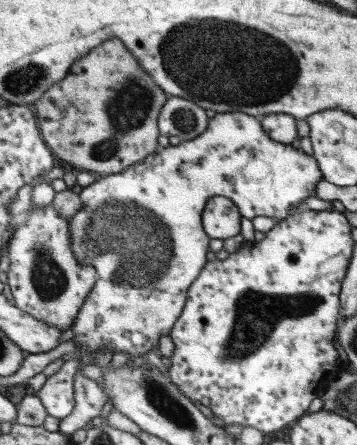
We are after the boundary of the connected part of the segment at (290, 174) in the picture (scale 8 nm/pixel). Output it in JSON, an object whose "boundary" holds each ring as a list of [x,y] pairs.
{"boundary":[[[242,112],[217,113],[210,119],[210,124],[206,132],[200,136],[188,141],[181,141],[177,146],[169,146],[168,148],[160,148],[157,153],[146,157],[144,161],[129,166],[125,171],[118,174],[103,176],[101,179],[94,182],[90,186],[83,187],[80,195],[84,200],[82,210],[79,210],[76,215],[69,219],[70,228],[72,228],[72,250],[76,253],[76,258],[80,265],[90,265],[96,268],[96,284],[92,288],[92,292],[86,298],[86,304],[82,306],[81,312],[74,321],[72,330],[74,331],[74,344],[79,345],[79,349],[83,350],[81,365],[90,363],[93,366],[92,360],[85,356],[86,351],[98,351],[108,348],[112,355],[120,351],[126,351],[134,359],[139,359],[143,354],[152,350],[152,347],[158,348],[160,336],[172,333],[174,325],[180,320],[182,313],[185,312],[186,301],[189,300],[189,290],[193,288],[194,281],[201,276],[202,270],[205,269],[208,263],[208,251],[210,251],[210,236],[205,230],[203,222],[203,213],[205,206],[210,198],[226,197],[234,200],[238,204],[244,218],[252,219],[256,216],[268,216],[268,218],[277,218],[284,220],[290,216],[290,210],[294,206],[298,206],[302,200],[310,198],[316,193],[316,186],[322,180],[321,169],[318,166],[317,159],[313,155],[306,155],[302,150],[294,148],[292,144],[286,145],[282,142],[277,142],[276,139],[270,138],[270,134],[266,128],[262,126],[262,117],[250,116],[250,114]]]}

